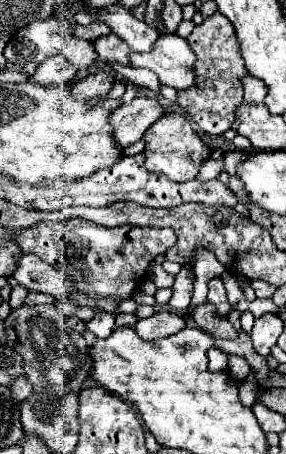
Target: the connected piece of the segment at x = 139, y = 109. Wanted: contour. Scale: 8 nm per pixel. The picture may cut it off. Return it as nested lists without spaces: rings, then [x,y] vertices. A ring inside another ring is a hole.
[[[136,97],[132,103],[120,105],[112,117],[108,117],[108,123],[112,123],[114,139],[120,149],[126,149],[128,145],[142,139],[144,131],[164,113],[162,105],[156,99]]]

